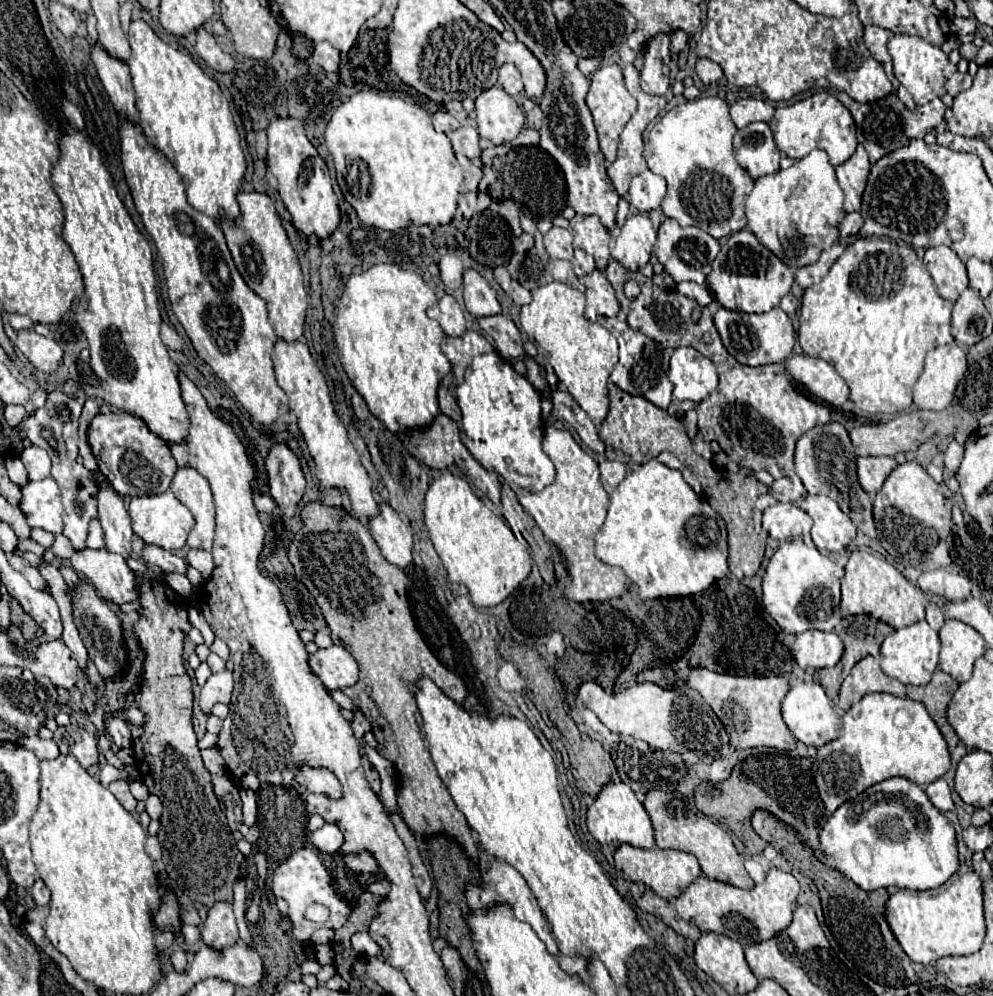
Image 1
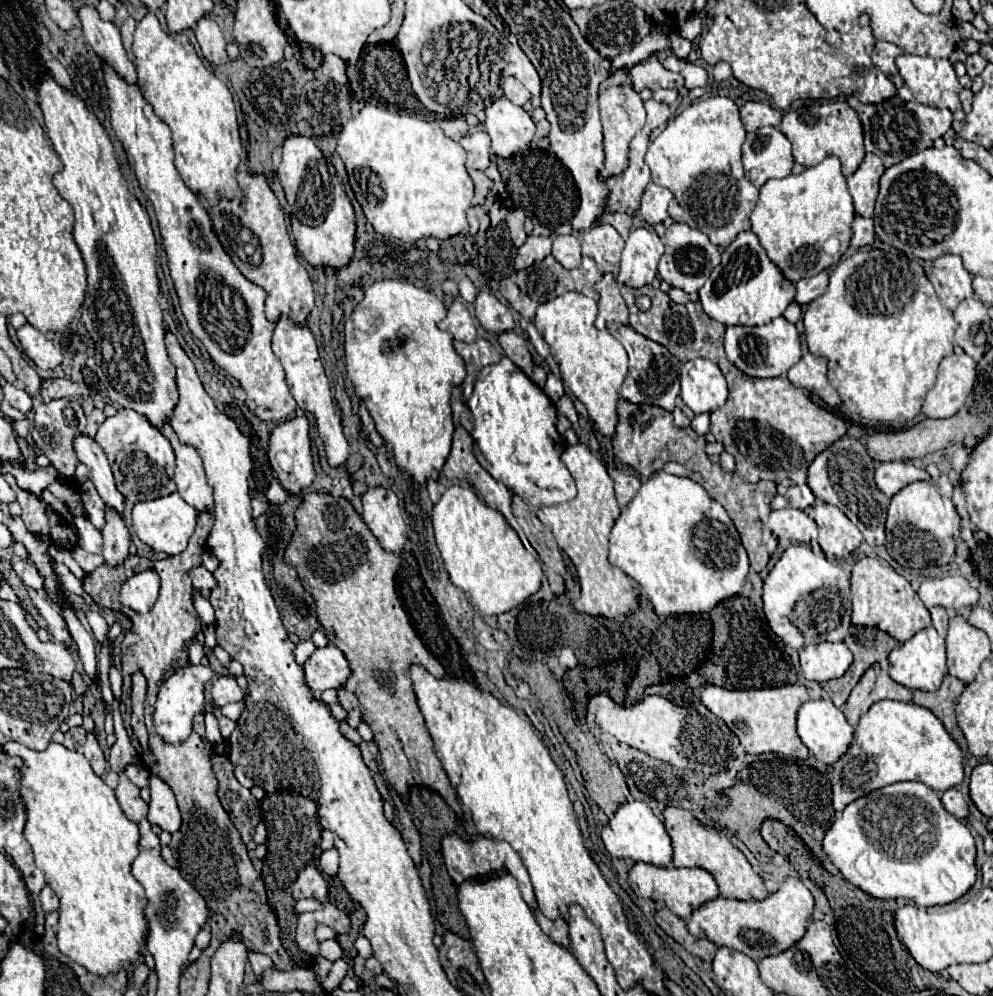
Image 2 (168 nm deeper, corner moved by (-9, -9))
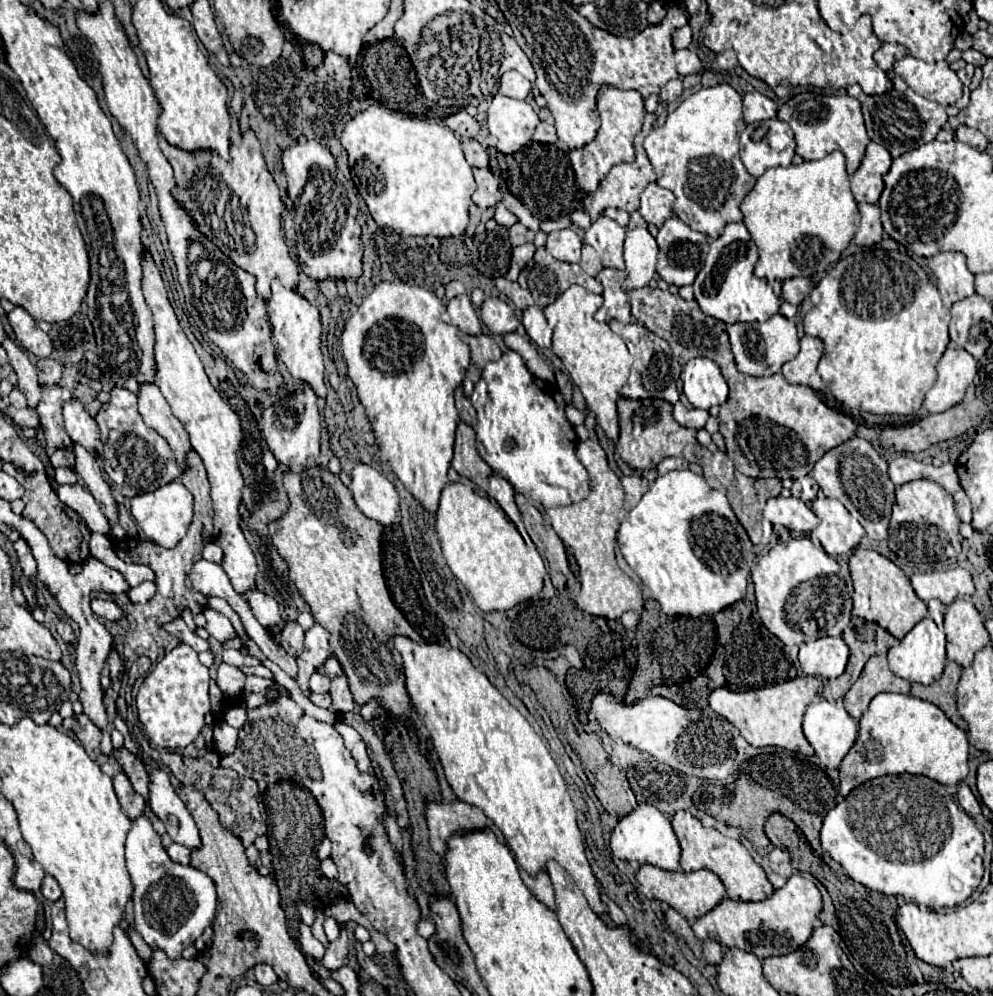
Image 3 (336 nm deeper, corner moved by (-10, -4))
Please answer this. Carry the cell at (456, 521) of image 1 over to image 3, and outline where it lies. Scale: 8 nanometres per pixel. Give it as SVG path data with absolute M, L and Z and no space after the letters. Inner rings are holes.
M449 483L441 493L435 519L437 519L437 535L441 541L441 549L447 559L447 565L453 571L453 575L465 585L471 599L477 603L481 611L513 609L517 603L531 599L541 591L543 579L547 575L543 559L535 557L537 553L533 553L533 549L527 547L517 527L513 527L513 521L489 497L481 497L479 493L475 493L471 487L463 483Z

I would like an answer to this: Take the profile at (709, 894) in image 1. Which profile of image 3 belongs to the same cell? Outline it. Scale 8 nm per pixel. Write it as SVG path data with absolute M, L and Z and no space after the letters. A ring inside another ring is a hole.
M791 875L787 885L777 889L773 897L765 901L741 903L723 899L713 911L709 911L707 915L693 923L693 931L697 939L715 939L725 947L749 951L759 959L771 955L787 955L801 947L811 937L821 907L823 899L815 883L801 875Z

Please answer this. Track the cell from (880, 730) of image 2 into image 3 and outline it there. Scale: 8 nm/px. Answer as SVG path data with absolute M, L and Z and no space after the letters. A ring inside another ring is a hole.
M881 693L861 715L859 735L839 767L841 795L857 785L891 773L913 773L935 779L941 785L957 785L969 773L967 733L959 729L933 703L901 693Z

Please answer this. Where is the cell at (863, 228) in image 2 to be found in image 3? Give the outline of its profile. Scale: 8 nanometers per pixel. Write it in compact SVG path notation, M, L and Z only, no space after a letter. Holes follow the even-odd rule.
M859 203L861 211L861 225L859 231L853 237L853 243L857 245L875 245L883 239L883 225L881 225L881 211L877 205L871 203Z

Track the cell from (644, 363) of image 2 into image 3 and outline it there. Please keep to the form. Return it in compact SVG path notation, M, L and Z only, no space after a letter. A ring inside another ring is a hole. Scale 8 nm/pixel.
M637 323L635 325L627 325L625 331L621 331L621 335L627 341L627 347L629 347L631 355L635 357L629 381L621 389L621 397L625 397L625 399L657 397L657 399L665 399L665 401L675 405L679 401L677 379L681 375L681 365L673 359L669 343L665 339L653 335L649 329L645 329L643 325L637 325Z

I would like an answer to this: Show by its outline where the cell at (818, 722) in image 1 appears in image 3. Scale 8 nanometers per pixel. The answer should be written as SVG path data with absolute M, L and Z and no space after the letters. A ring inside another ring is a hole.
M823 699L807 707L803 731L821 763L837 769L857 739L857 721L843 707Z

